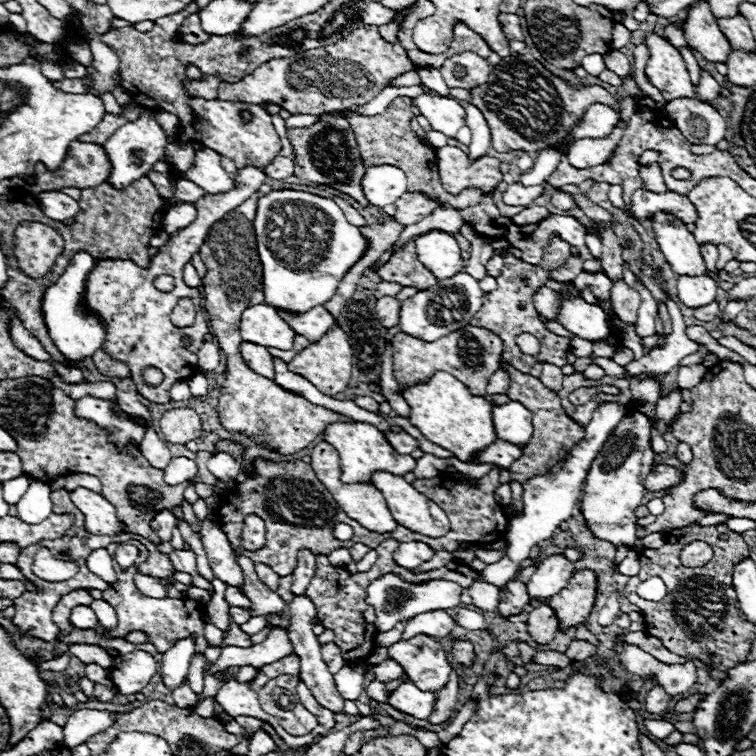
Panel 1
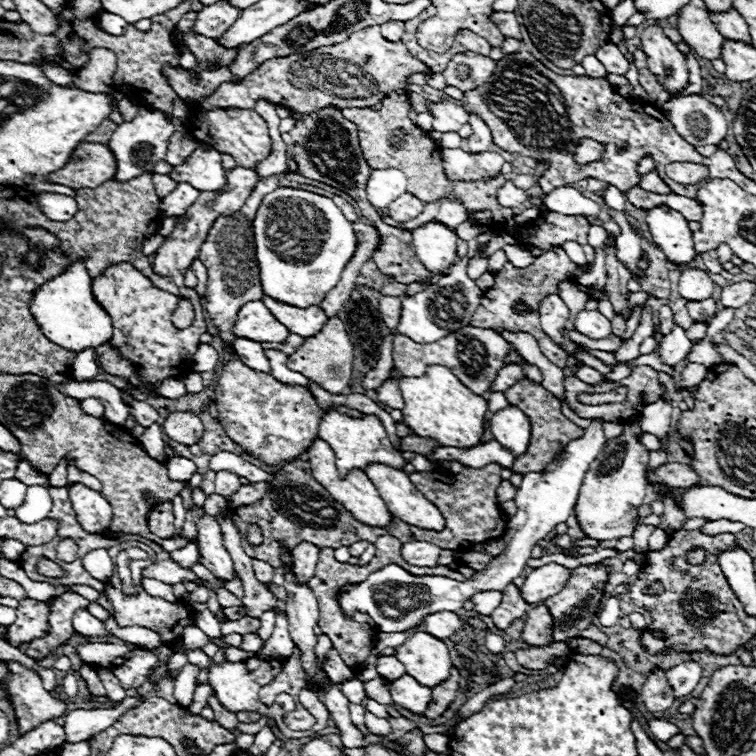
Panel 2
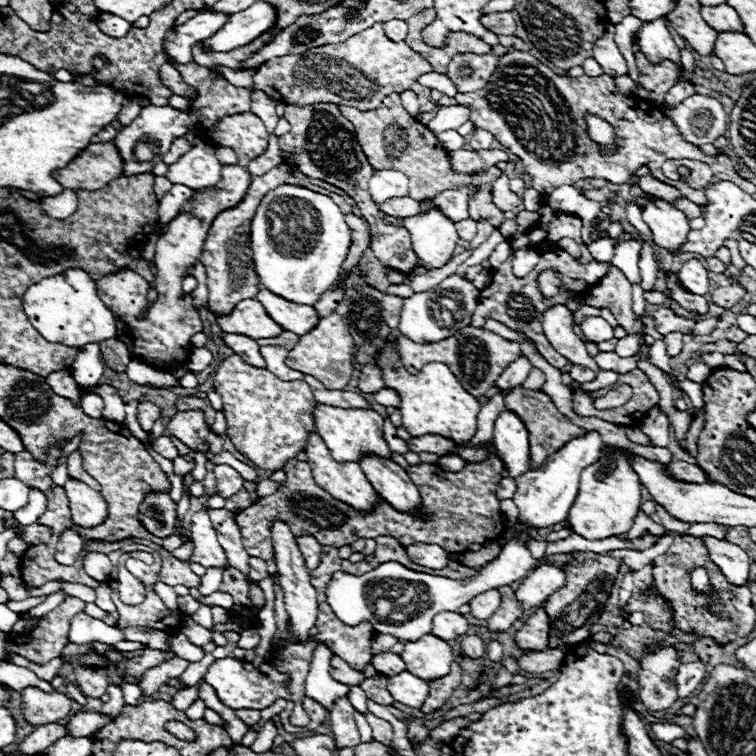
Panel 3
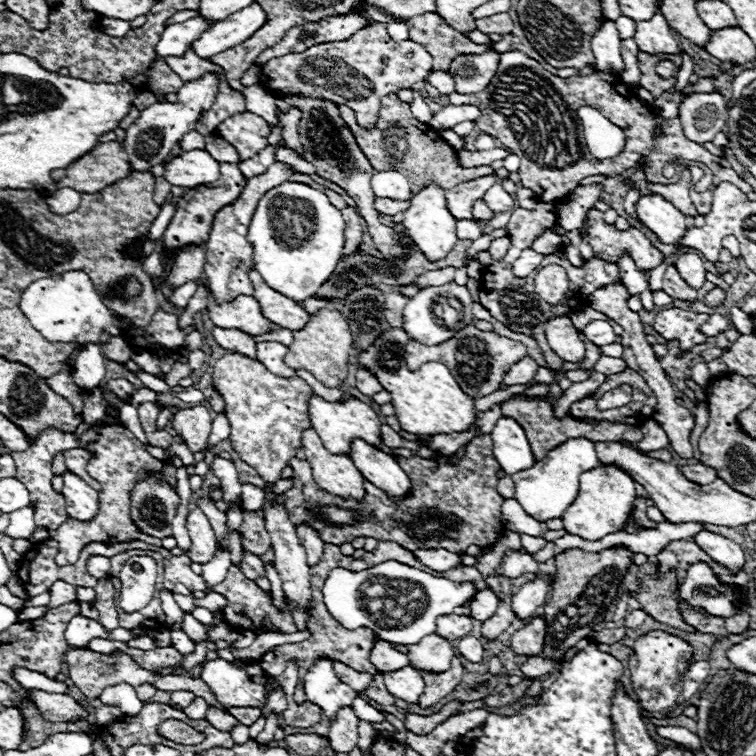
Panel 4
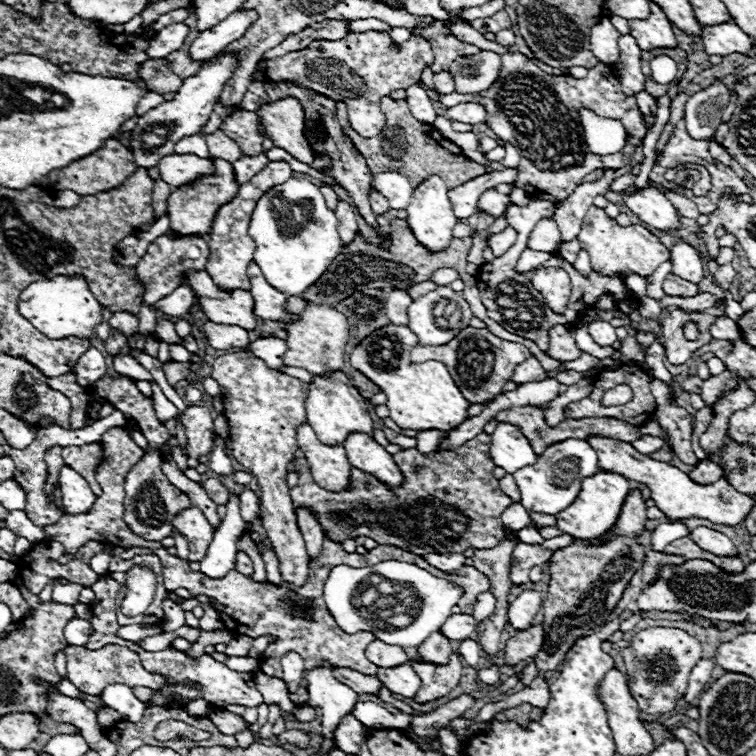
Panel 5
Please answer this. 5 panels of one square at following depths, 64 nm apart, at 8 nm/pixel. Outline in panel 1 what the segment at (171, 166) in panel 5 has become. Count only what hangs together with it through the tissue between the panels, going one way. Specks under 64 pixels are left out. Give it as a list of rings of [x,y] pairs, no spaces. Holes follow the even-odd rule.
[[[212,148],[198,150],[194,154],[192,168],[180,174],[180,178],[196,182],[196,186],[204,186],[204,190],[210,194],[222,194],[234,186],[230,174],[220,166],[220,154],[216,154]]]

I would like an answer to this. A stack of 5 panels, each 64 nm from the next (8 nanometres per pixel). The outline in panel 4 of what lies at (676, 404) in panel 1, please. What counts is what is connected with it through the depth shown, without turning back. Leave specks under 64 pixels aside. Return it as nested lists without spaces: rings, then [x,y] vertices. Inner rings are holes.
[[[652,418],[646,420],[640,430],[644,432],[644,438],[640,442],[636,442],[636,448],[640,452],[652,452],[652,450],[660,450],[660,448],[668,446],[668,438],[656,420],[652,420]]]

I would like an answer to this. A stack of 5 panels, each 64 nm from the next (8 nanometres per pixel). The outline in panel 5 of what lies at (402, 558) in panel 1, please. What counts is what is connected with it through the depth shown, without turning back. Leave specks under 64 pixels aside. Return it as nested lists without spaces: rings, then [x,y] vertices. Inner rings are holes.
[[[426,554],[424,560],[442,572],[456,572],[464,566],[466,558],[462,554]]]

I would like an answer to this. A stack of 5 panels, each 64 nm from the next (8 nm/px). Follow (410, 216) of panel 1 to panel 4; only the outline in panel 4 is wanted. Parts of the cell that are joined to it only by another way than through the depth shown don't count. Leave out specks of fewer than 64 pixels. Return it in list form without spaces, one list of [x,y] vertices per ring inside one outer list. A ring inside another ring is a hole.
[[[374,198],[374,206],[378,214],[396,214],[396,212],[406,212],[410,202],[392,202],[390,198]]]

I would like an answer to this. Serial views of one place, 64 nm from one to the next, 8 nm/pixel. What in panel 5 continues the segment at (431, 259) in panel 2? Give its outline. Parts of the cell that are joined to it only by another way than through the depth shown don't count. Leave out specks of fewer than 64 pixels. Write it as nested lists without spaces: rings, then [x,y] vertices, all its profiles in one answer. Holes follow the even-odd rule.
[[[438,176],[426,178],[420,186],[416,186],[414,190],[414,198],[410,202],[410,206],[406,208],[408,216],[406,222],[410,226],[410,230],[414,232],[414,236],[418,238],[420,244],[424,244],[428,250],[444,250],[450,240],[452,240],[452,228],[458,222],[458,218],[452,212],[450,200],[448,200],[448,188],[444,184],[444,180],[440,180]]]

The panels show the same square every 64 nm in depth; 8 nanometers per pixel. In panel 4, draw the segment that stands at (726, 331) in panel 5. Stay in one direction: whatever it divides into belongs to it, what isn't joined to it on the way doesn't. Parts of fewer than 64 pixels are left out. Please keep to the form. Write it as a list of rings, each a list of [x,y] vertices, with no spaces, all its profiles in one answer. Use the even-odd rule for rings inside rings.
[[[712,314],[710,320],[708,320],[700,330],[702,330],[706,336],[718,336],[718,334],[726,332],[728,326],[730,326],[730,320],[728,320],[726,316],[722,316],[722,314]]]

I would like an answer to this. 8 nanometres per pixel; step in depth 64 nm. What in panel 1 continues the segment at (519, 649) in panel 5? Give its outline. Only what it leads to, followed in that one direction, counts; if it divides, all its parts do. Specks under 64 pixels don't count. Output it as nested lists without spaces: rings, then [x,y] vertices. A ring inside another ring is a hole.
[[[540,604],[538,608],[534,608],[530,612],[526,626],[528,626],[528,634],[534,642],[550,644],[558,630],[558,618],[548,604]]]

